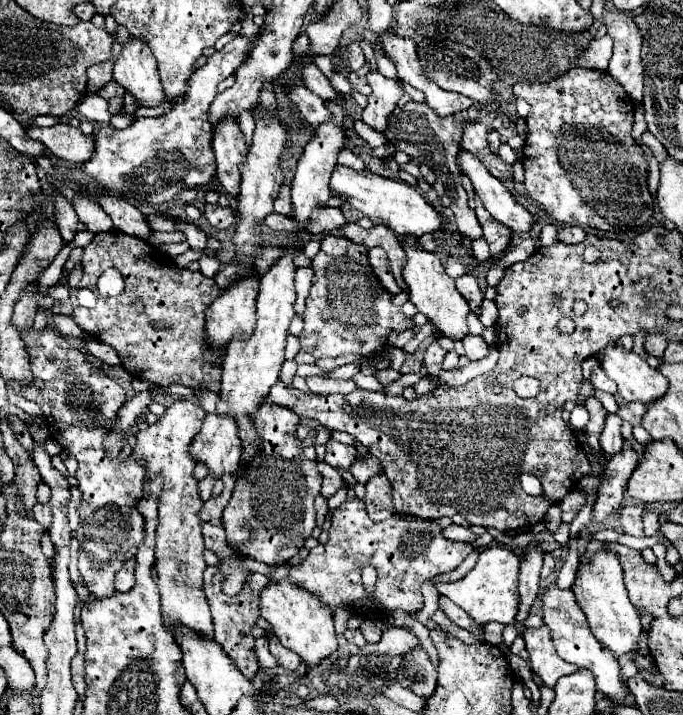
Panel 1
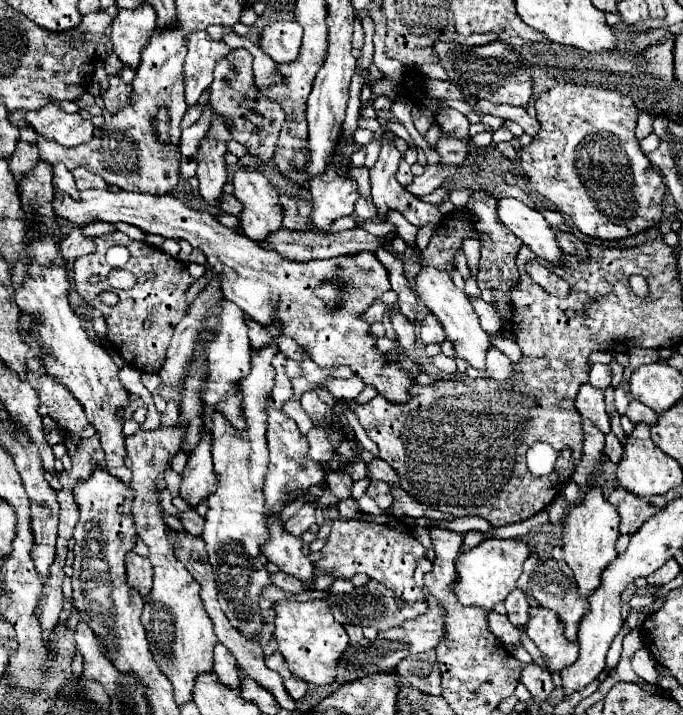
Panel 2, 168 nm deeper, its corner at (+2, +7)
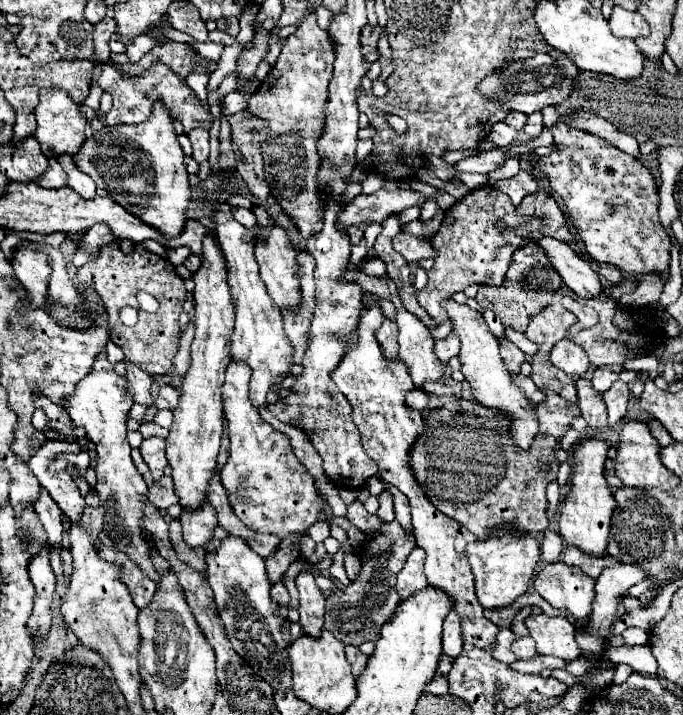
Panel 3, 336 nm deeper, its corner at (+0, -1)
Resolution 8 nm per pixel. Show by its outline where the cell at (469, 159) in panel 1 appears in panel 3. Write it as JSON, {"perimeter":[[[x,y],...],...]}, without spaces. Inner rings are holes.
{"perimeter":[[[542,236],[538,246],[544,250],[548,262],[560,274],[562,282],[582,298],[592,298],[602,292],[602,284],[598,272],[590,268],[566,242],[552,240],[550,236]]]}

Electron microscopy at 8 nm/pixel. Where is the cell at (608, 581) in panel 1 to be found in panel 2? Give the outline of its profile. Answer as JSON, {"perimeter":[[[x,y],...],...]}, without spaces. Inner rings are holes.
{"perimeter":[[[592,486],[584,500],[572,508],[568,508],[568,514],[564,516],[562,524],[562,548],[566,554],[566,564],[572,568],[574,578],[578,582],[578,592],[584,598],[590,598],[594,590],[600,586],[600,574],[602,570],[618,556],[614,550],[614,544],[620,536],[618,532],[620,516],[616,508],[604,498],[604,492],[600,486]]]}

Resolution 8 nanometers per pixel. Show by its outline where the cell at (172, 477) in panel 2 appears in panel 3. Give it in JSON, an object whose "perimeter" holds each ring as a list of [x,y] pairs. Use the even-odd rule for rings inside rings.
{"perimeter":[[[146,438],[140,446],[144,462],[150,466],[154,480],[160,480],[164,476],[164,468],[167,466],[166,442],[164,438]]]}

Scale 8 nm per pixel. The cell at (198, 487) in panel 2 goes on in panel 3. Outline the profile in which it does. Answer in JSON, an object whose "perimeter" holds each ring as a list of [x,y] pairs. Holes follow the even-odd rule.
{"perimeter":[[[204,500],[200,508],[196,508],[194,512],[184,510],[180,516],[180,524],[182,524],[182,532],[184,532],[184,540],[190,546],[200,546],[206,552],[210,552],[210,548],[214,548],[210,544],[212,538],[212,530],[216,526],[216,510],[214,506]]]}

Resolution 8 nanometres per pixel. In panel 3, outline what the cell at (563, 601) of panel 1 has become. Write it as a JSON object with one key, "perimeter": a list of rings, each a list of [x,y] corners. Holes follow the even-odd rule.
{"perimeter":[[[552,562],[546,564],[534,578],[534,590],[554,608],[566,608],[570,612],[570,616],[576,622],[582,622],[588,612],[590,612],[590,604],[594,600],[594,580],[584,574],[578,566],[566,566],[562,562]]]}

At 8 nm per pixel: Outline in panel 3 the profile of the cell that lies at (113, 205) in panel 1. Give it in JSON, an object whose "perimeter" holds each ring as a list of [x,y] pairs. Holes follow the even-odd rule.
{"perimeter":[[[70,154],[58,156],[58,162],[64,168],[64,172],[68,174],[68,186],[72,190],[76,190],[80,196],[86,196],[86,198],[94,198],[96,196],[96,184],[94,184],[94,180],[74,166],[74,160],[70,158]]]}

